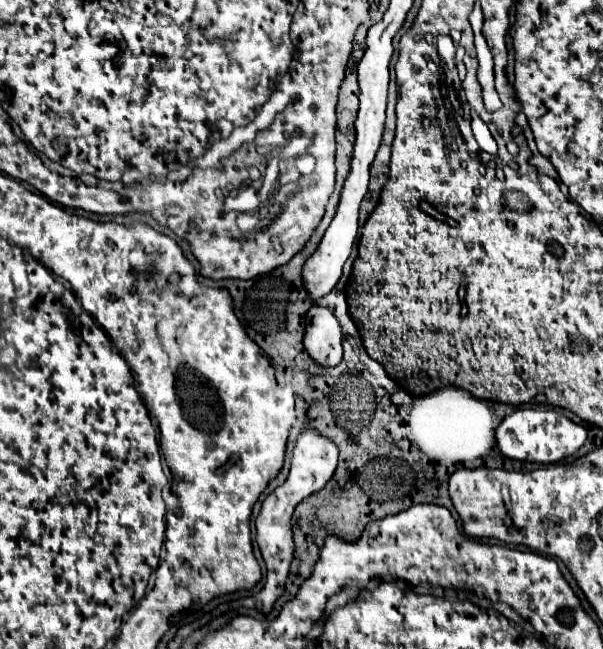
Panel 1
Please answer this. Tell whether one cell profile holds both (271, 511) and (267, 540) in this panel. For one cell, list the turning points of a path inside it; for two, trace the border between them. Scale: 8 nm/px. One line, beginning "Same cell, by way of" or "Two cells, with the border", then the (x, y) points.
Same cell, by way of (266, 526)

